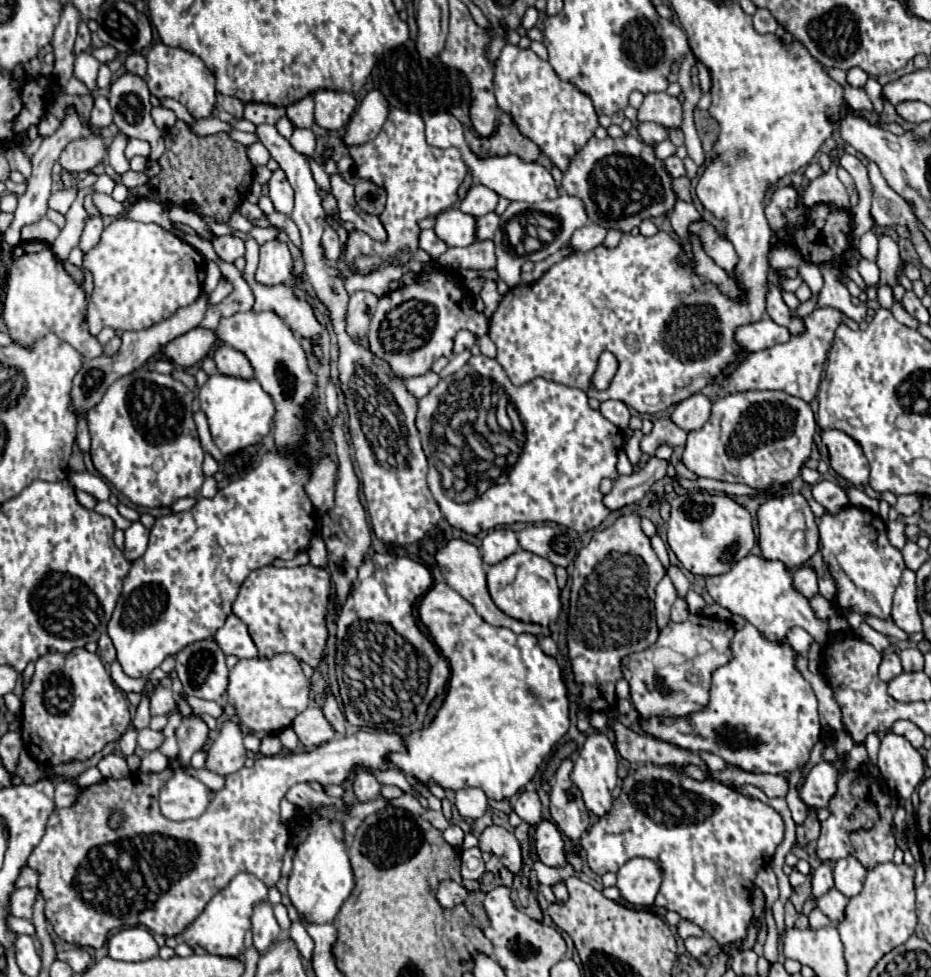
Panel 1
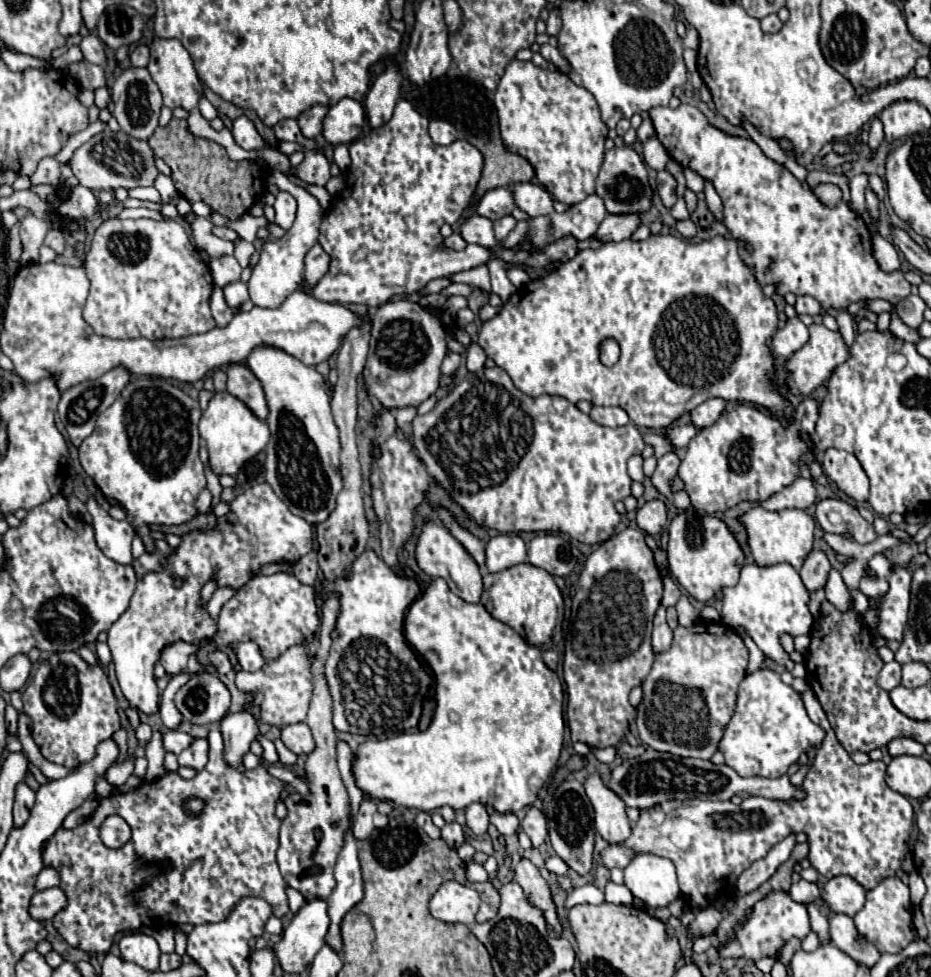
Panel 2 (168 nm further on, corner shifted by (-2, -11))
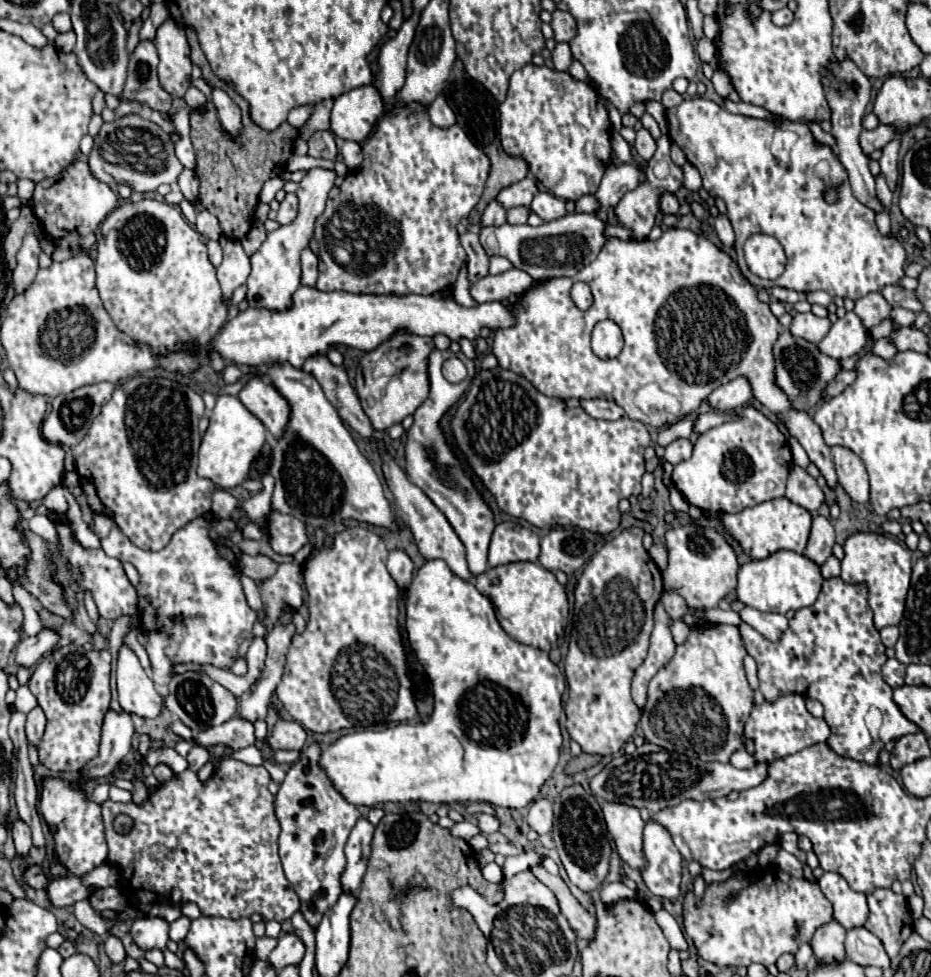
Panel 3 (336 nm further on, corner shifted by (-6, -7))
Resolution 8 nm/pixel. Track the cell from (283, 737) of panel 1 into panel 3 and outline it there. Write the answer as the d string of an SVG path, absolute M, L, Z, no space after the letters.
M277 750L273 758L277 764L293 764L299 758L299 752L297 750Z

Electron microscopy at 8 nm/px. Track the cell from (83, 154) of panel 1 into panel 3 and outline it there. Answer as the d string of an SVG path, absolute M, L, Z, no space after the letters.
M127 114L123 118L115 118L109 124L103 124L101 132L95 136L89 168L95 178L105 184L127 184L135 192L151 192L161 184L175 184L183 164L175 156L171 134L139 114Z

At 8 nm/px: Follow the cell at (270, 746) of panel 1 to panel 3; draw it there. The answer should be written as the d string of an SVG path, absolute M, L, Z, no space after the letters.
M231 718L229 722L221 726L213 726L211 730L199 732L197 734L199 746L211 746L211 744L225 744L231 750L241 750L251 744L255 744L255 734L253 734L253 724L247 722L245 718Z

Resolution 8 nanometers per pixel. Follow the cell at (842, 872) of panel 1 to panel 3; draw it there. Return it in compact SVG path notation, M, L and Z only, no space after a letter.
M825 872L819 880L823 894L831 900L835 910L835 920L845 928L851 930L855 926L863 926L867 922L867 898L861 892L853 892L843 876L835 872Z

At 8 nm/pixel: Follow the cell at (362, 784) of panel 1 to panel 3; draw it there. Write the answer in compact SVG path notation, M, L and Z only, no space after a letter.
M359 820L345 844L345 858L347 866L343 870L341 886L345 894L357 896L357 890L361 886L361 878L367 868L367 860L371 856L371 838L373 838L375 826L369 820Z

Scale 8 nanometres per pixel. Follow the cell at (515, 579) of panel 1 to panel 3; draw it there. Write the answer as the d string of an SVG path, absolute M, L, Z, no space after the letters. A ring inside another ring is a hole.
M513 562L487 570L475 580L479 592L487 596L495 608L495 616L501 628L521 644L541 648L549 652L555 642L559 628L563 624L563 612L569 610L564 586L557 582L553 572L545 570L535 562ZM489 574L495 574L497 584L489 582Z

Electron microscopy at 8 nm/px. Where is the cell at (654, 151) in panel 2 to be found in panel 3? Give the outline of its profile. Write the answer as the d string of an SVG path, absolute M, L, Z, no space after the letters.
M641 128L641 130L637 130L637 140L635 140L635 150L639 152L639 156L641 158L645 158L645 160L649 160L653 154L655 154L655 140L651 138L651 134L645 130L645 128Z

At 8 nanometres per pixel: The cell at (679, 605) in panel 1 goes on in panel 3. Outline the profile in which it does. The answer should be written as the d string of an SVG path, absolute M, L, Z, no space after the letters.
M663 592L661 602L663 602L663 608L665 608L665 612L669 614L671 620L683 618L683 616L689 612L685 600L683 600L679 594L675 594L675 592Z

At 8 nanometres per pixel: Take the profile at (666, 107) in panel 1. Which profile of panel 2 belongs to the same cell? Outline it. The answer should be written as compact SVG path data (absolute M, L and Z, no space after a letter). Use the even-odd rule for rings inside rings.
M681 104L679 108L669 106L655 106L649 110L649 116L653 120L657 138L667 148L669 156L679 162L683 168L691 168L703 178L711 180L717 194L723 200L723 214L725 224L733 238L747 240L753 246L753 254L747 250L741 250L741 256L747 264L751 264L757 272L757 280L765 286L769 282L777 282L777 292L783 296L787 292L793 294L809 294L821 302L825 310L839 308L845 310L849 304L867 300L867 298L885 298L893 306L909 296L911 284L903 278L903 272L885 274L877 266L873 254L871 254L871 234L863 222L861 216L857 216L849 208L849 186L847 178L841 174L829 174L829 172L809 172L807 182L809 188L803 188L801 182L783 166L769 160L761 148L745 138L727 136L725 132L713 128L707 118L689 104ZM819 184L835 184L841 188L843 196L837 206L825 206L819 196L813 192Z

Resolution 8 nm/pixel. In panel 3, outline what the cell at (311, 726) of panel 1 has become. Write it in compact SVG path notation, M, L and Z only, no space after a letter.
M277 720L277 724L273 726L271 736L267 738L269 746L273 750L301 750L301 746L305 744L305 730L299 722L293 720Z

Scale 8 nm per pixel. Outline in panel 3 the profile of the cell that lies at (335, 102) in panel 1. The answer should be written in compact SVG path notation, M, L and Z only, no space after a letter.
M373 84L359 86L335 98L331 110L331 132L343 140L361 144L383 114L385 108L379 90L375 90Z

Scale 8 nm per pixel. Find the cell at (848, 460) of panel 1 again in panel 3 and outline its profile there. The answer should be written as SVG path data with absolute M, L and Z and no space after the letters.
M833 446L831 454L837 468L839 484L843 486L843 490L855 502L861 502L861 504L869 502L869 478L861 458L843 446Z

